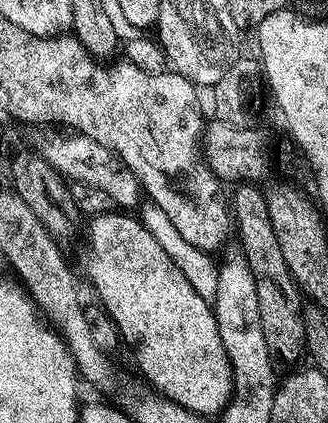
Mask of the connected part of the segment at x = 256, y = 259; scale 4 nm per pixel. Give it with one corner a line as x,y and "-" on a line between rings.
241,182
234,188
237,189
233,196
231,192
231,220
235,225
235,236
241,239
241,252
245,255
242,256
243,262
255,278
255,298
259,302
259,322
263,322
263,338
267,338
270,353
289,360
303,352
301,343
305,339
305,321
301,289
291,270
287,270
279,238
275,238
266,193
261,193
257,189
260,187
253,182

